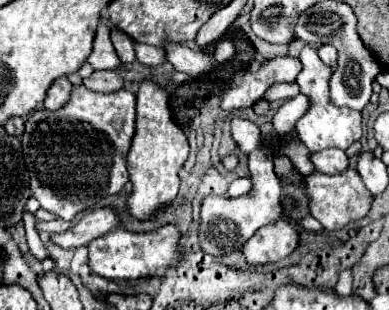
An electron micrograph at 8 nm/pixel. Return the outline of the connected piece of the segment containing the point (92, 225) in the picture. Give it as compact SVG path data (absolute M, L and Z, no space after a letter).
M107 206L107 208L89 212L87 216L83 216L79 220L77 226L73 226L71 230L67 230L63 234L53 234L51 240L61 248L79 248L115 228L119 228L119 224L121 224L119 214Z

